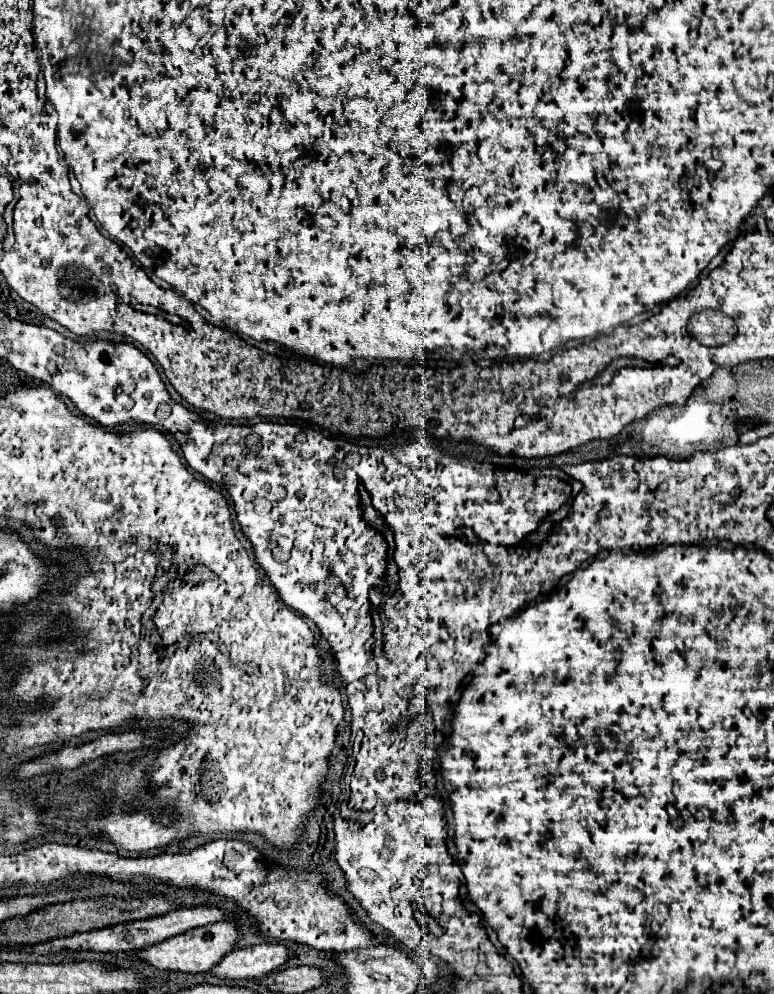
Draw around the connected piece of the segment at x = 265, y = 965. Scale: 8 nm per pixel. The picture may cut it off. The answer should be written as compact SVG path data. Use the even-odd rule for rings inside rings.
M264 942L258 946L248 946L234 950L216 964L210 974L218 978L262 978L272 970L278 970L290 960L290 950L284 942Z

